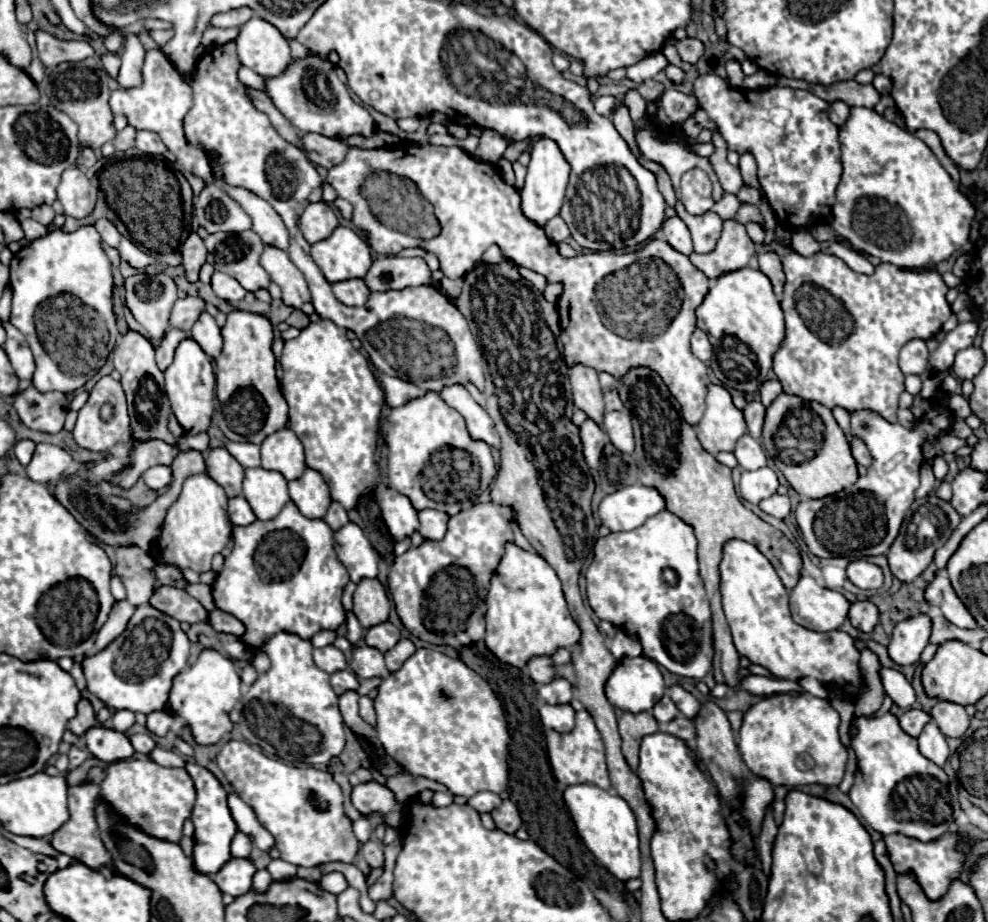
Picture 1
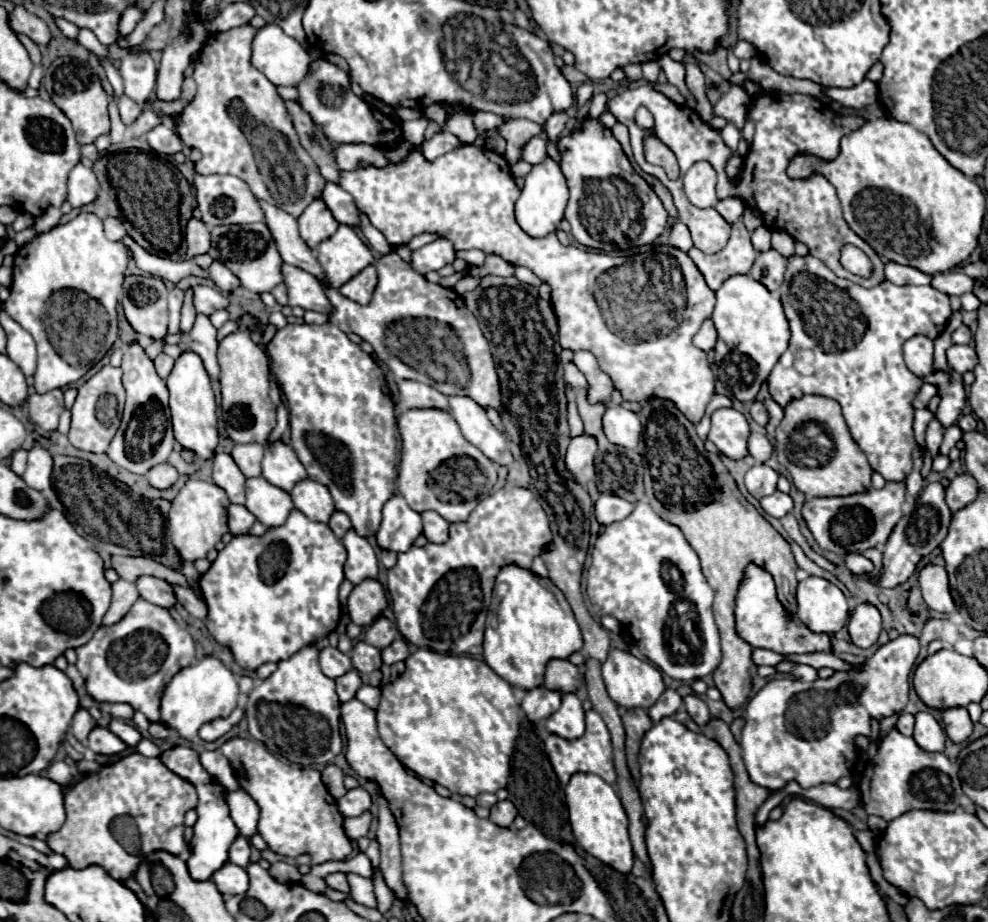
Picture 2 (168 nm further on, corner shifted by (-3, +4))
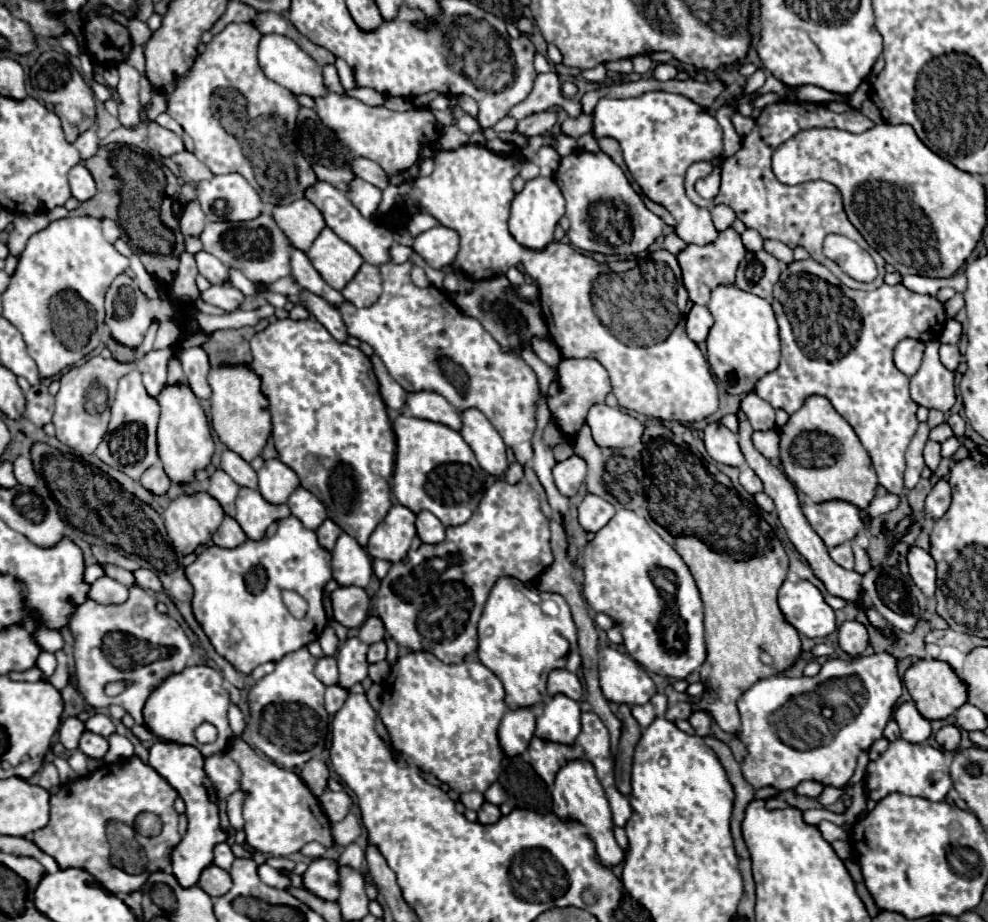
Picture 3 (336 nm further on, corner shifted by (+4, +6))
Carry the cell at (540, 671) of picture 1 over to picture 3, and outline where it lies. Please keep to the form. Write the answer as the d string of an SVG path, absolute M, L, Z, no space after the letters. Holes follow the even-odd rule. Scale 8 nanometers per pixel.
M557 669L557 671L549 673L547 693L551 697L561 693L561 695L567 695L569 699L573 699L573 701L579 701L581 693L583 693L583 687L581 687L581 683L579 683L575 673L569 673L567 669Z

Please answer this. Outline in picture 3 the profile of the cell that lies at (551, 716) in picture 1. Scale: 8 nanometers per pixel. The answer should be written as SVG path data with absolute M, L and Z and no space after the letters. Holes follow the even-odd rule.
M555 695L543 705L537 717L535 735L545 741L571 745L581 731L579 717L581 717L581 709L577 701L565 695Z

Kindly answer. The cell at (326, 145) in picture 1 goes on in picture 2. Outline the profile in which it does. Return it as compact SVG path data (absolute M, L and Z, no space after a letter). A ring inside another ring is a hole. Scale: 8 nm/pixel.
M366 143L336 145L334 157L336 157L338 169L342 171L352 171L352 169L358 169L360 165L388 165L388 159L382 155L382 151Z

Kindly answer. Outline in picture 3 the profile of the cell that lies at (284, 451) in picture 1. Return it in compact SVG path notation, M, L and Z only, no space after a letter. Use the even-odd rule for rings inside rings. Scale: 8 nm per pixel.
M269 459L259 471L259 493L271 505L287 503L289 495L299 487L297 475L279 459Z

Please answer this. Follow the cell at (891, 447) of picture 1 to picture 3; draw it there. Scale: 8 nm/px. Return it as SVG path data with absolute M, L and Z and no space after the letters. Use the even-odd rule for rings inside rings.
M845 501L809 503L803 505L803 513L829 549L853 539L867 525L859 509Z

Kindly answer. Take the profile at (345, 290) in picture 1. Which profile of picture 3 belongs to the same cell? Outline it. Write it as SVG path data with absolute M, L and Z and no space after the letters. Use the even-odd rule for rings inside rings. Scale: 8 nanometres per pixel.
M363 263L357 275L347 283L347 287L341 293L355 307L371 307L381 295L379 267L371 263Z

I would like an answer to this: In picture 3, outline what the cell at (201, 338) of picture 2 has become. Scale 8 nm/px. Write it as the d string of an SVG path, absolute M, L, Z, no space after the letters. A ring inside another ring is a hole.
M189 347L179 353L179 361L183 365L183 373L187 377L187 385L195 393L197 399L205 401L211 397L211 387L207 383L209 361L201 347Z

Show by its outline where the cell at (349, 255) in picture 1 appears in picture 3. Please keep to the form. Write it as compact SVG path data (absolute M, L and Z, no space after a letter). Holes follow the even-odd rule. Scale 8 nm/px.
M325 227L307 251L309 261L319 271L323 281L341 291L363 265L363 257L329 227Z

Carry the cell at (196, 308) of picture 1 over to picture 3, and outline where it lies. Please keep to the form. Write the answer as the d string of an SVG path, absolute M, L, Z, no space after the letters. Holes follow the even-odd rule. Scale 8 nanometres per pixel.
M225 283L225 285L213 285L211 289L203 291L201 299L211 303L211 305L217 305L217 307L221 307L225 311L235 311L235 309L239 309L243 305L245 295L237 287Z

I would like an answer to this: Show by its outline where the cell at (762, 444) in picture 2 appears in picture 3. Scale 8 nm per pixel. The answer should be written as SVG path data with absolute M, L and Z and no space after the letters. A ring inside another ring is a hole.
M755 431L753 433L753 445L759 453L763 453L767 459L775 459L779 455L779 431Z

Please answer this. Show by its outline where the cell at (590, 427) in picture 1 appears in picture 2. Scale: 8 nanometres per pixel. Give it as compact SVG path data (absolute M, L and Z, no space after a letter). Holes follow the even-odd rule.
M582 433L578 437L572 437L572 441L570 441L570 447L566 453L566 465L568 465L568 471L582 485L596 479L596 471L594 471L596 451L598 451L598 441L592 435Z

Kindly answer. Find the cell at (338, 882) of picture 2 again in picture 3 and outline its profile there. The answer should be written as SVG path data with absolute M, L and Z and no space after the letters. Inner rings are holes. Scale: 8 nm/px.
M313 859L307 871L301 875L303 887L323 901L337 901L339 897L339 883L337 883L339 865L333 859Z

